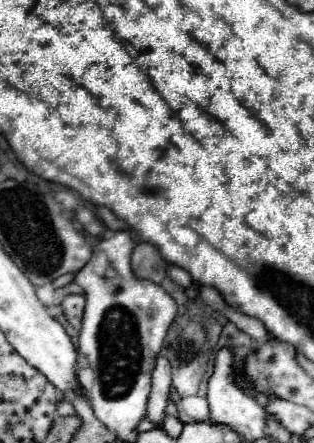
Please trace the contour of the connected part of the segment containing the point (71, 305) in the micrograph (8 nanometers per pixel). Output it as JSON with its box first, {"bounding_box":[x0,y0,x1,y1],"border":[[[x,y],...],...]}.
{"bounding_box":[63,295,85,329],"border":[[[69,295],[63,299],[63,309],[65,309],[65,317],[67,321],[79,329],[81,327],[81,317],[83,317],[83,309],[85,309],[85,297],[83,295]]]}

